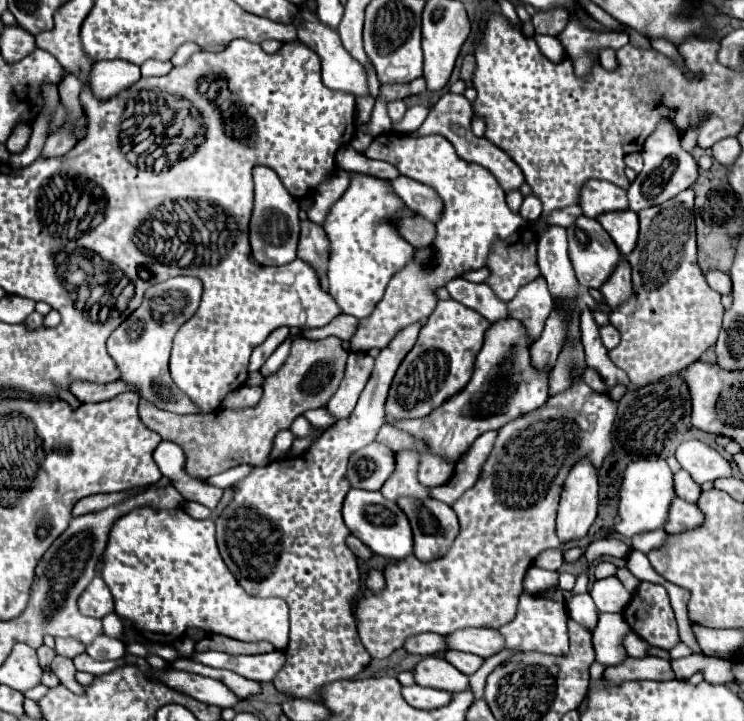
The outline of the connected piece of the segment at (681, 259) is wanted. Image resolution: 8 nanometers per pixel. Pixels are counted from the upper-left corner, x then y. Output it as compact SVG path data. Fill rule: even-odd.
M685 189L677 197L655 205L651 209L639 211L639 241L631 255L627 255L627 261L633 269L633 287L635 297L625 303L625 307L615 309L609 315L609 321L613 327L621 333L621 343L609 351L609 357L619 369L623 369L629 377L629 381L637 387L647 385L655 379L661 379L665 375L671 375L675 371L681 371L695 363L701 353L715 345L717 335L723 325L723 305L721 295L713 289L709 289L705 275L701 273L697 265L697 247L695 247L695 225L693 225L693 201L695 191Z

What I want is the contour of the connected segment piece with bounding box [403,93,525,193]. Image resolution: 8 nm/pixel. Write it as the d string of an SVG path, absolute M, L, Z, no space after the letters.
M445 93L445 95L433 105L433 109L429 111L425 123L423 123L419 129L407 131L407 133L403 133L403 135L411 135L411 137L425 137L425 135L433 135L433 133L443 135L445 139L449 139L449 141L453 143L453 147L457 149L459 157L463 157L465 161L479 163L479 165L487 167L487 169L495 175L495 179L499 181L499 185L503 187L505 193L519 189L525 179L523 179L523 173L521 173L521 169L517 167L517 163L515 163L505 151L501 151L497 145L489 143L487 137L475 137L473 131L471 131L471 119L473 119L473 107L471 107L471 103L469 103L463 95Z

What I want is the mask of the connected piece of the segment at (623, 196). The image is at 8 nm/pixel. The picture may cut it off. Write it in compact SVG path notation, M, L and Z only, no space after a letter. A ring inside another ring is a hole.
M587 181L581 191L581 209L589 217L599 217L601 213L609 211L627 211L629 201L627 201L627 191L607 183L607 181Z

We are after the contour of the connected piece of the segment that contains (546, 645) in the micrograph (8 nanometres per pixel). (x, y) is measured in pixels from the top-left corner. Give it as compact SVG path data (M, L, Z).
M523 593L519 599L519 609L517 609L515 619L499 631L507 639L507 649L565 655L569 651L567 619L569 619L569 615L567 615L565 605L557 605L555 601L543 601L539 597L533 597L531 593Z

